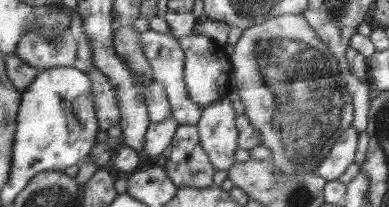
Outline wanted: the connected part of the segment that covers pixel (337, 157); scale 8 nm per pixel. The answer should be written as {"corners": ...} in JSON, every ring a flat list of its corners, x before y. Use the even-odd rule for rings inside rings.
{"corners":[[352,126,344,133,340,133,340,139,336,140,330,149,331,154,324,158,313,174,324,178,327,182,337,180,338,176,342,176,350,164,354,163,356,136,358,136,358,132]]}

